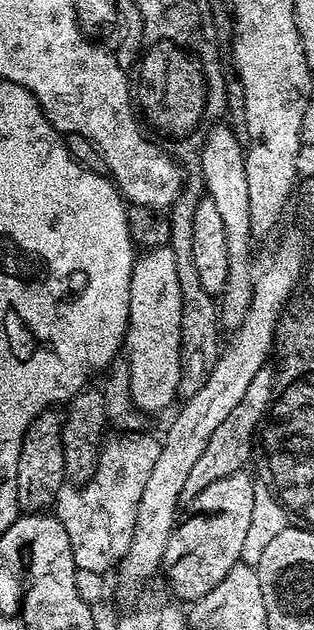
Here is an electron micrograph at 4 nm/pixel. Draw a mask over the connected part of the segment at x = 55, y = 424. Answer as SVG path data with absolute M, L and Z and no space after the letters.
M48 409L40 413L25 429L21 453L17 457L17 501L20 512L43 513L54 504L57 493L65 486L65 449L61 441L64 412Z

